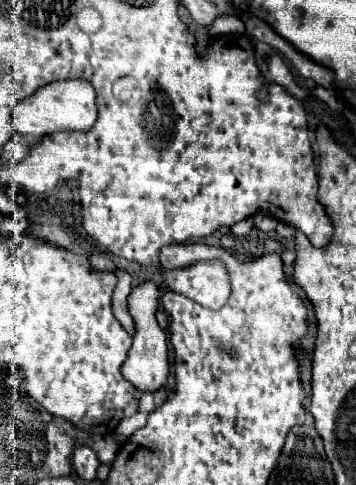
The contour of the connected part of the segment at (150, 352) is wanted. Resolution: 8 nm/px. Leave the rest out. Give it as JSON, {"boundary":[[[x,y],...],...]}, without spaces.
{"boundary":[[[143,282],[135,286],[129,294],[129,314],[135,322],[135,334],[133,334],[133,346],[127,354],[127,360],[121,368],[121,374],[125,380],[129,380],[139,390],[157,390],[165,384],[169,374],[169,362],[167,362],[167,336],[159,328],[159,322],[155,318],[159,308],[159,296],[161,290],[155,282]]]}

